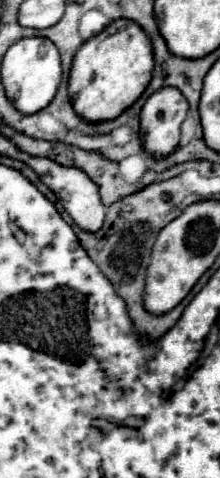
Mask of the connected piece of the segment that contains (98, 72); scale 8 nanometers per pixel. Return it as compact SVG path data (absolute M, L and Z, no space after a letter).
M132 20L112 22L104 32L86 40L74 56L68 78L68 92L74 112L90 124L118 118L146 90L152 78L152 66L152 44L146 32Z

